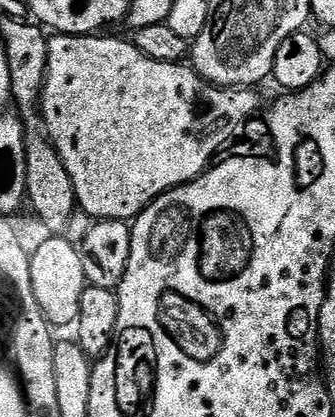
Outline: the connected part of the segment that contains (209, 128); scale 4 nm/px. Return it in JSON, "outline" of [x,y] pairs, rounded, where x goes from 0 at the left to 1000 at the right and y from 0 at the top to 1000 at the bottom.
{"outline":[[[167,82],[143,91],[143,173],[134,182],[128,211],[125,293],[137,305],[143,331],[167,353],[185,393],[194,396],[197,410],[209,417],[209,432],[218,434],[236,501],[248,511],[266,513],[278,528],[316,523],[400,528],[451,484],[472,480],[472,470],[484,470],[534,446],[549,446],[561,436],[576,436],[612,408],[624,405],[639,388],[633,376],[725,307],[728,290],[734,290],[734,302],[743,288],[767,281],[770,266],[779,261],[776,235],[764,228],[767,218],[752,211],[636,206],[597,175],[576,168],[570,156],[531,149],[484,153],[484,144],[448,144],[448,134],[436,134],[406,113],[403,98],[382,96],[382,101],[367,101],[358,91],[299,89],[310,86]]]}

